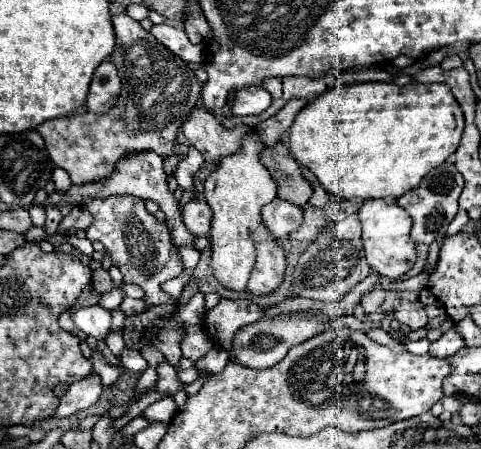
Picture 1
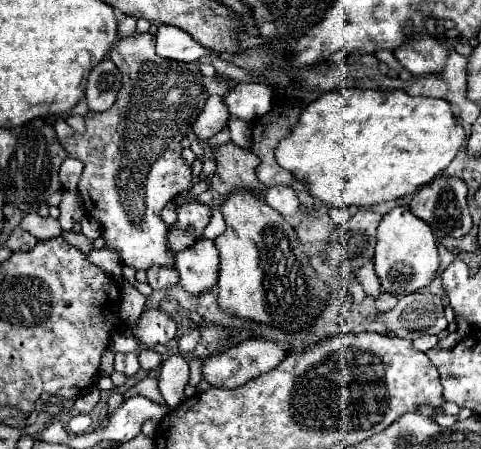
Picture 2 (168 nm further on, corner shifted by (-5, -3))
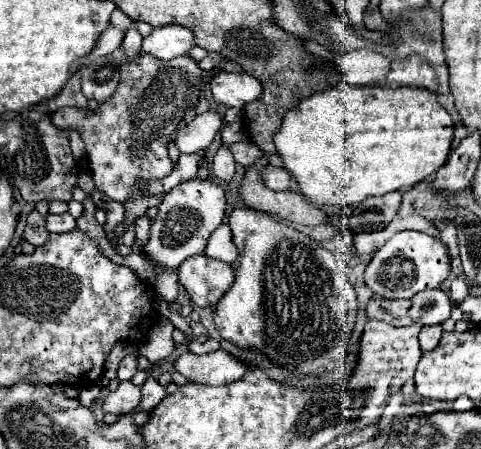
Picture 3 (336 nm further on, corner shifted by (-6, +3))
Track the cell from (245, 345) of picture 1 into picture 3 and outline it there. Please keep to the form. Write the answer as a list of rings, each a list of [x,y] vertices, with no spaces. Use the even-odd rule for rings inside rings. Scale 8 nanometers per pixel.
[[[225,350],[209,352],[209,354],[193,354],[185,352],[177,362],[175,368],[179,374],[189,378],[191,382],[209,384],[209,386],[225,386],[235,380],[241,380],[249,370],[249,364],[241,362],[233,354]]]

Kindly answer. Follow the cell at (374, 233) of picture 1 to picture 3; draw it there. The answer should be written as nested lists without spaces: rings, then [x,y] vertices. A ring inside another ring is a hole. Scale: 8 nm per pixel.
[[[403,230],[375,252],[365,270],[365,284],[373,290],[375,296],[381,298],[411,298],[421,290],[439,288],[441,282],[449,276],[449,270],[449,252],[439,238],[415,230]]]

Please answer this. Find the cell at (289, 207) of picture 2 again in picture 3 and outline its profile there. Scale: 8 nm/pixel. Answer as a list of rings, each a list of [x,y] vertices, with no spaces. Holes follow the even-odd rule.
[[[267,166],[267,170],[263,170],[263,180],[271,190],[289,190],[289,172],[287,170],[279,170],[273,166]]]

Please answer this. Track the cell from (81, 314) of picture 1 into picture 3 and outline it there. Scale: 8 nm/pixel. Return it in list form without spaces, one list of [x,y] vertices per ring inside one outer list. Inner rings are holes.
[[[129,354],[121,360],[119,370],[117,370],[117,378],[119,380],[131,380],[131,376],[137,372],[137,354]]]

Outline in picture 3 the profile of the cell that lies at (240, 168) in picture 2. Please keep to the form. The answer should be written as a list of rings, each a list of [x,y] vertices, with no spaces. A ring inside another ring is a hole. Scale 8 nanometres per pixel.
[[[263,158],[245,170],[245,176],[239,186],[239,196],[245,206],[253,210],[277,214],[283,220],[305,224],[305,226],[319,226],[327,220],[327,214],[321,208],[307,204],[307,200],[301,194],[289,190],[287,192],[269,190],[263,184],[263,176],[261,176],[261,170],[267,166],[269,162]]]

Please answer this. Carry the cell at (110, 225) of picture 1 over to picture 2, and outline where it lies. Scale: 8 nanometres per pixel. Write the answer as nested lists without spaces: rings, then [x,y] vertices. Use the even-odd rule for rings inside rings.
[[[132,34],[128,38],[122,38],[116,42],[114,50],[120,56],[110,58],[122,74],[122,90],[118,92],[112,108],[96,114],[88,112],[84,116],[84,132],[76,132],[74,128],[70,128],[66,118],[58,118],[54,122],[54,132],[68,156],[78,158],[84,164],[78,192],[82,196],[86,214],[96,218],[104,226],[102,236],[106,240],[106,246],[114,248],[120,254],[122,262],[132,268],[148,270],[162,264],[174,266],[174,258],[172,254],[168,254],[166,248],[168,226],[162,222],[160,212],[178,192],[192,188],[192,168],[180,156],[180,140],[190,132],[208,98],[206,78],[196,64],[184,62],[180,66],[180,62],[160,58],[154,50],[152,34]]]

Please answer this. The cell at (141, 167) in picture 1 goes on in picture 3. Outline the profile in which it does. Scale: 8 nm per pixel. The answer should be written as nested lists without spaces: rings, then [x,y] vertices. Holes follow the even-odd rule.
[[[205,254],[187,258],[179,268],[179,284],[187,290],[189,298],[205,308],[219,302],[219,298],[233,284],[233,268],[221,260],[213,260]]]

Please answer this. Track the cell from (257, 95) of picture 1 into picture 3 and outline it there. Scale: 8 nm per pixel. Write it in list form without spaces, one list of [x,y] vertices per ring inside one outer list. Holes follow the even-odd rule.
[[[219,72],[211,80],[211,92],[217,102],[233,108],[243,108],[263,96],[259,80],[245,72]]]

